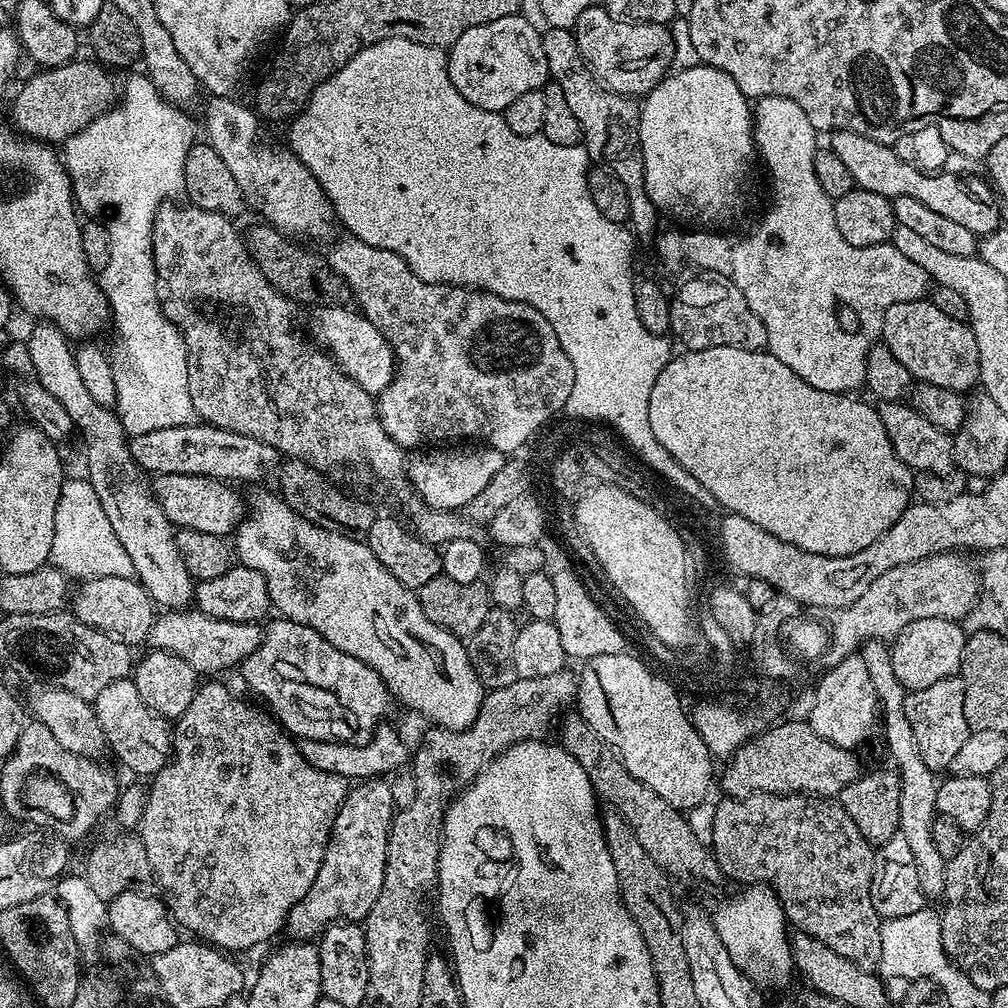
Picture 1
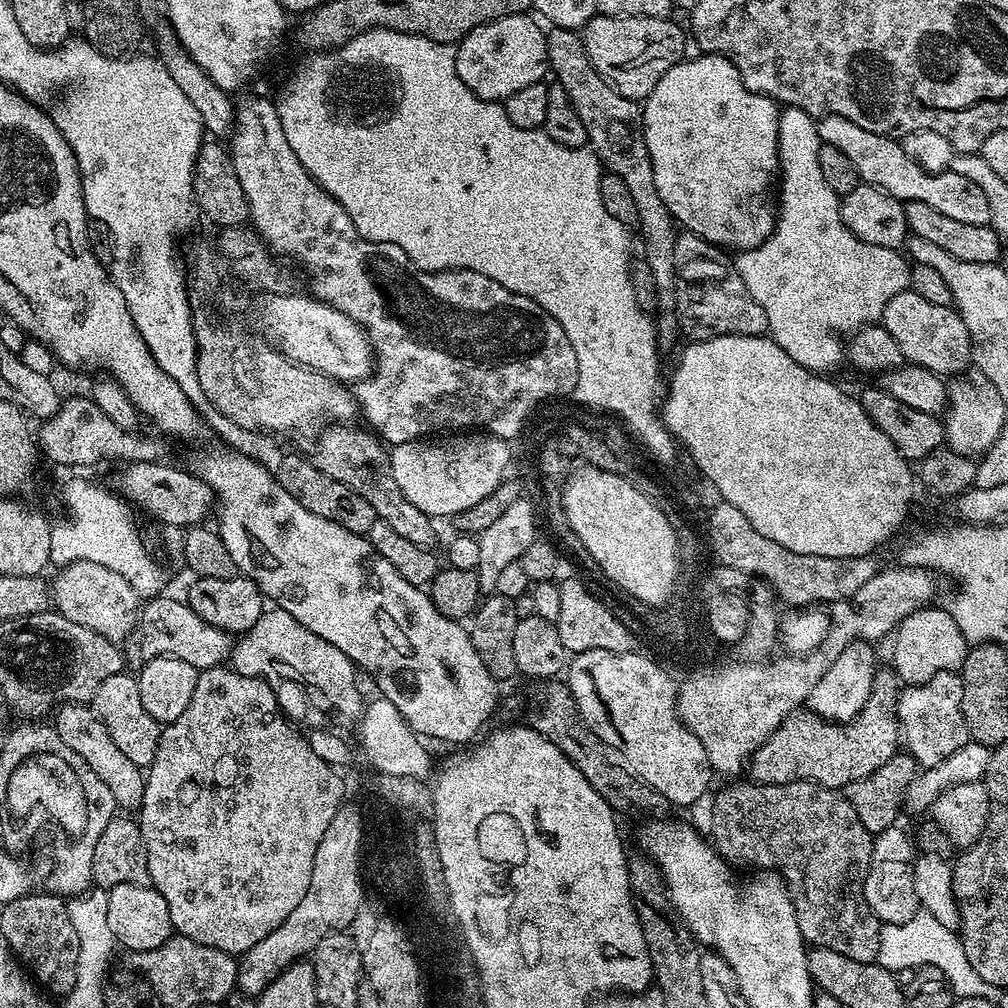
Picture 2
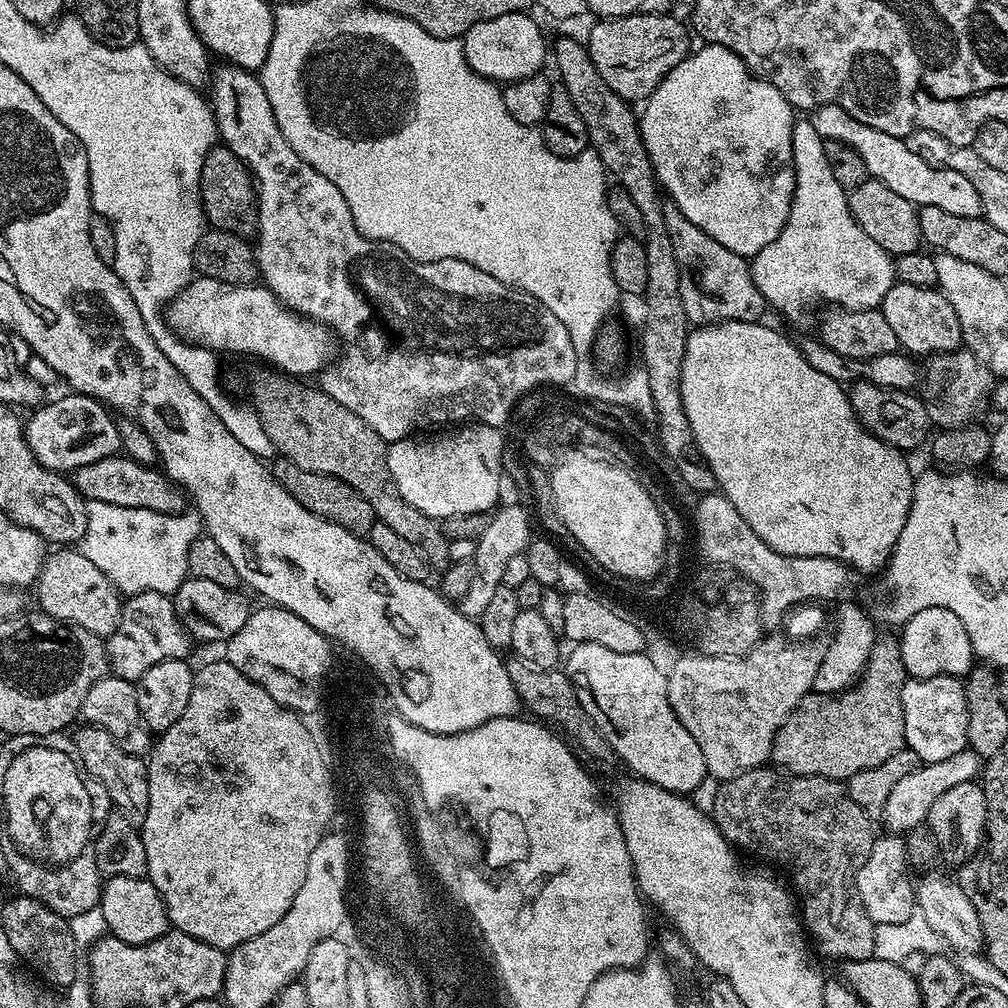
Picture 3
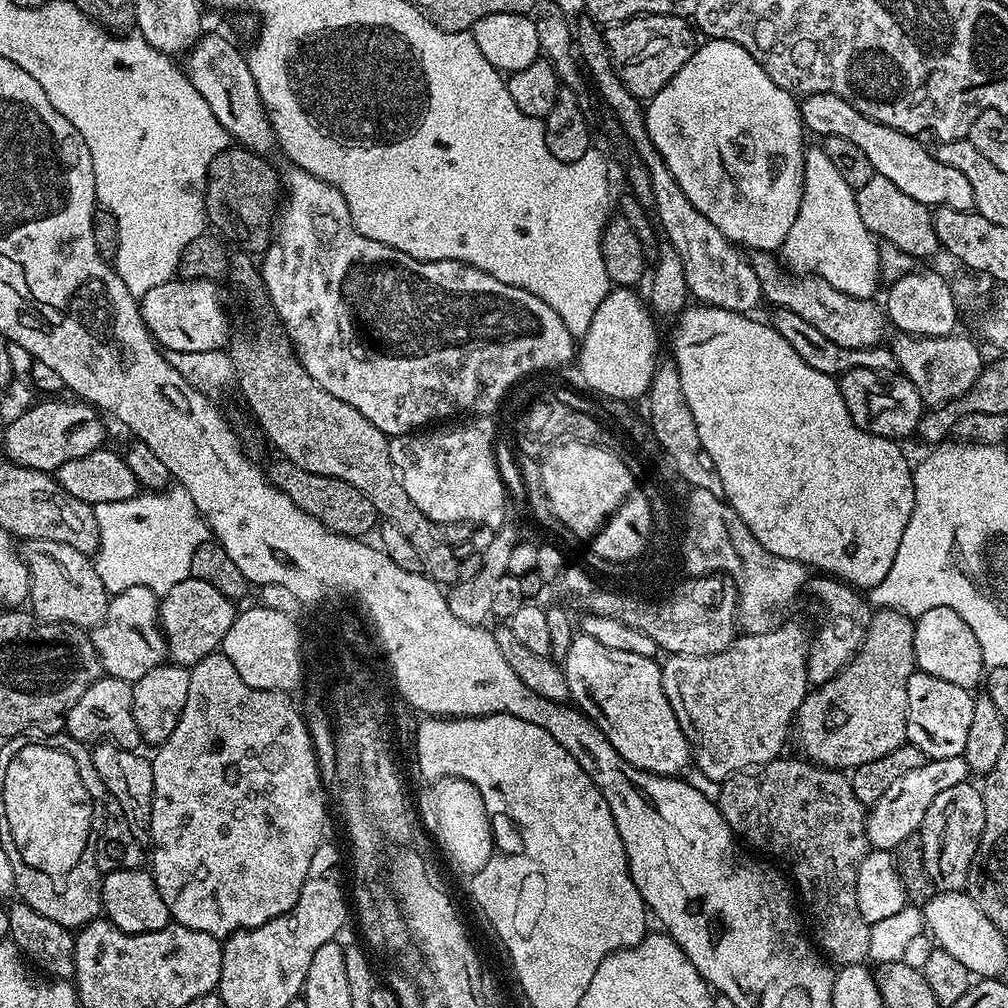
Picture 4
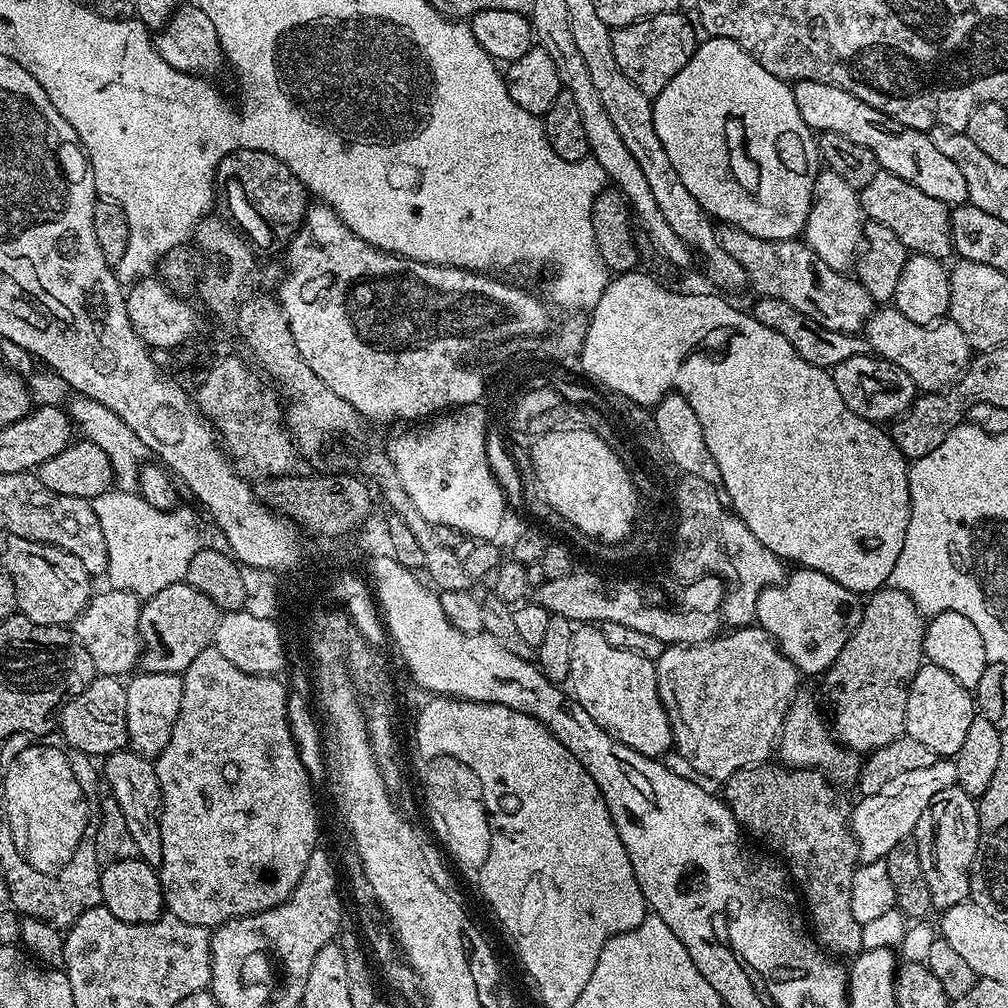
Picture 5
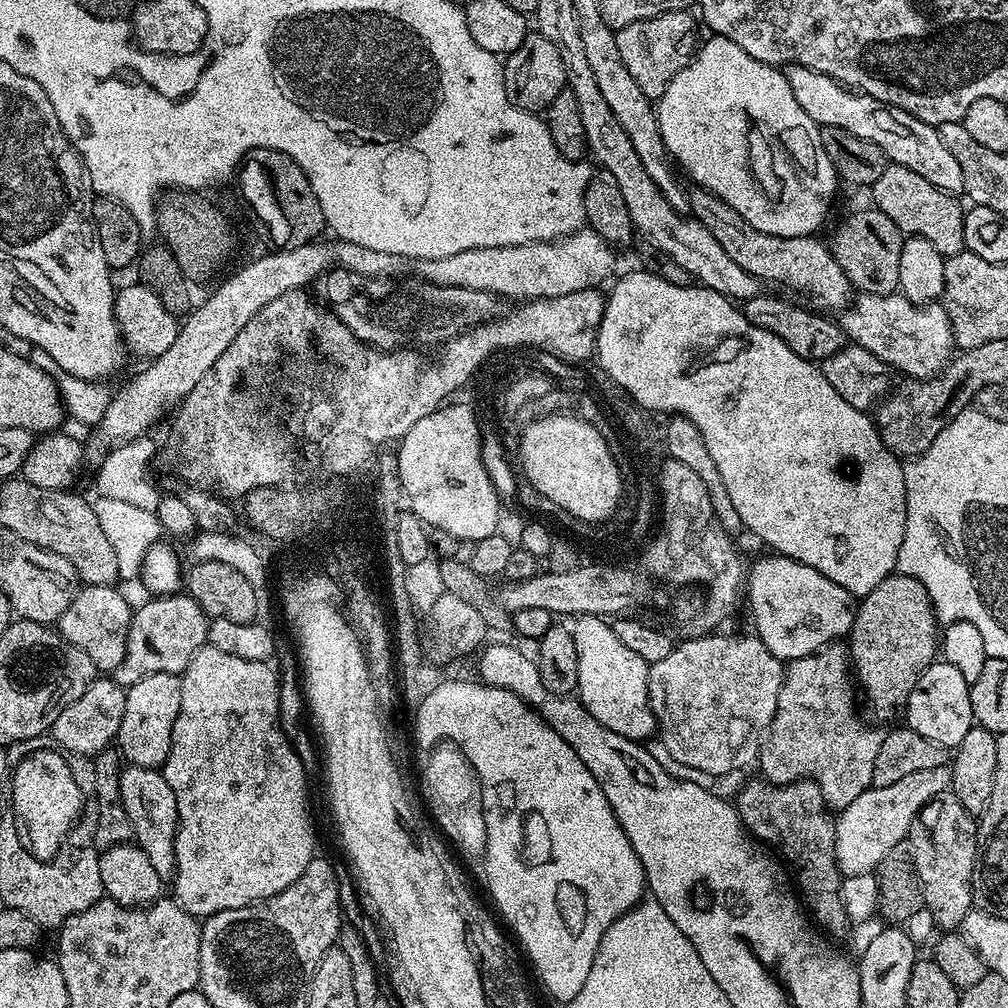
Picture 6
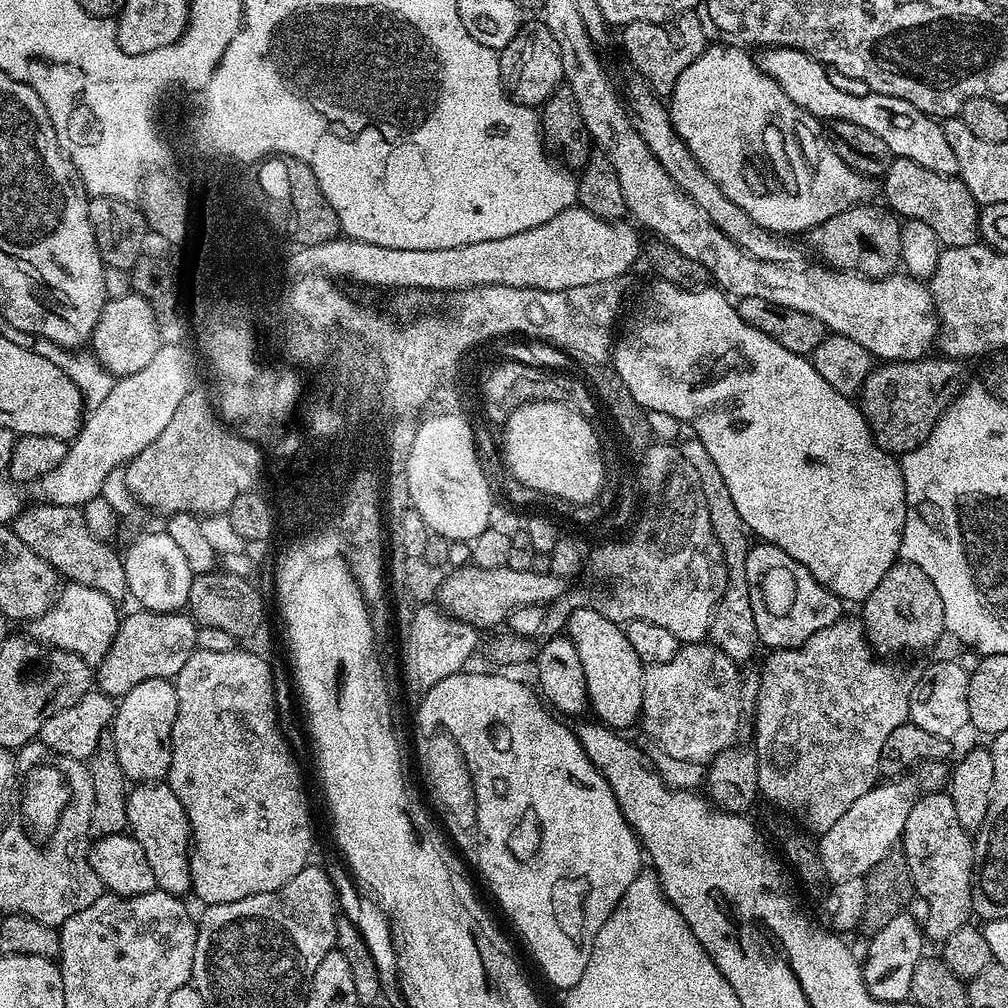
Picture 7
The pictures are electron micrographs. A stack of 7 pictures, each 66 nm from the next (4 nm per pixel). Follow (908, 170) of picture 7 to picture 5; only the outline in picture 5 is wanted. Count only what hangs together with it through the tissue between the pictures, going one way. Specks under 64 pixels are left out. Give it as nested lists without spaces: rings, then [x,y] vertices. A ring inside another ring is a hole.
[[[883,170],[878,174],[874,174],[874,178],[870,178],[870,182],[866,182],[866,186],[859,189],[858,195],[861,213],[868,220],[873,220],[886,226],[908,249],[909,253],[929,256],[941,262],[947,261],[948,255],[950,257],[953,255],[954,249],[952,247],[952,235],[950,234],[952,213],[949,205],[944,204],[938,198],[930,198],[930,194],[922,194],[922,190],[918,190],[918,186],[898,178],[898,174],[890,174]]]

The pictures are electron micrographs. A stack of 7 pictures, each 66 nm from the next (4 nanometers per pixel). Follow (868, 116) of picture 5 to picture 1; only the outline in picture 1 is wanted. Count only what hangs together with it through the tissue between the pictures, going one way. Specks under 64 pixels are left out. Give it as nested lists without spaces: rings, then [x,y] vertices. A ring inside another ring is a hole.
[[[837,130],[831,133],[830,147],[850,170],[850,178],[854,178],[856,187],[862,190],[870,190],[874,194],[882,194],[889,198],[897,196],[918,198],[918,202],[930,206],[930,210],[934,210],[937,214],[942,214],[954,222],[962,222],[962,226],[966,226],[966,230],[970,230],[978,238],[986,237],[1001,227],[1002,204],[987,179],[975,180],[977,177],[972,174],[965,175],[961,179],[956,174],[919,172],[914,166],[898,158],[893,145],[883,144],[874,138],[866,138],[850,130]]]

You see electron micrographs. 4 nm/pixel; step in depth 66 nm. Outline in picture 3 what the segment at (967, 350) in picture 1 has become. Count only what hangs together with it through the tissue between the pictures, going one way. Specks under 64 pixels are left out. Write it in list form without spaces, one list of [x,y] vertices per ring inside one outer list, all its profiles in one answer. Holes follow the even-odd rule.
[[[897,282],[886,294],[879,311],[884,313],[886,322],[890,322],[901,349],[913,357],[927,358],[938,352],[954,352],[961,347],[958,314],[954,314],[954,306],[950,306],[935,287],[923,288]]]

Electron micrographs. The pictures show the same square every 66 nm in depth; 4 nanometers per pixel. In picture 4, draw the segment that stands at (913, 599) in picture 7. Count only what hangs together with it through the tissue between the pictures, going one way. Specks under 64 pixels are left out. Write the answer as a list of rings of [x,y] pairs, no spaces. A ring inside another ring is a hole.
[[[893,608],[873,611],[866,638],[852,661],[835,678],[808,691],[802,706],[798,706],[794,714],[794,736],[800,739],[803,759],[822,768],[851,770],[866,762],[874,762],[874,758],[882,758],[906,743],[906,682],[917,671],[914,634],[913,621],[901,612],[895,612]]]

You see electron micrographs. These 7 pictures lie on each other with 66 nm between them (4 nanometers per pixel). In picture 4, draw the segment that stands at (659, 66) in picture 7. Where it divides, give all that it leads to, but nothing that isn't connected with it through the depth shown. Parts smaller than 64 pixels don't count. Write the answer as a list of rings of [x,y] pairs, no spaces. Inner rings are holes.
[[[676,15],[631,16],[629,20],[623,20],[621,24],[609,24],[603,29],[604,41],[610,54],[610,62],[618,74],[618,78],[622,80],[626,90],[630,90],[630,94],[634,94],[637,100],[641,102],[647,102],[656,96],[658,90],[662,90],[662,86],[666,86],[666,82],[670,82],[670,78],[674,78],[674,74],[678,74],[678,70],[682,70],[685,62],[691,58],[693,52],[697,51],[697,33],[694,31],[693,25],[689,21],[688,25],[682,17]]]

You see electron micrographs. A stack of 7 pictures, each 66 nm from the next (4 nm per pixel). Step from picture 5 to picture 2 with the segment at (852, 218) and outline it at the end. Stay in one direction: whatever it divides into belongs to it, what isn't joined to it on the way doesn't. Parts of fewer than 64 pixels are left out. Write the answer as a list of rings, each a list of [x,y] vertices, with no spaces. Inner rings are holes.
[[[785,107],[781,111],[778,122],[778,150],[780,151],[778,192],[780,188],[780,204],[778,200],[776,225],[773,226],[772,233],[766,238],[766,242],[762,242],[762,246],[743,249],[737,255],[740,257],[735,257],[734,267],[736,273],[742,278],[746,290],[754,298],[754,302],[758,302],[758,306],[762,306],[762,310],[766,310],[766,322],[768,323],[768,332],[771,335],[772,341],[778,346],[782,346],[782,350],[786,350],[786,354],[790,354],[790,358],[794,358],[794,362],[798,362],[798,366],[802,366],[806,370],[817,374],[832,374],[832,371],[840,363],[844,364],[846,360],[846,344],[843,339],[840,341],[840,332],[851,334],[858,328],[877,323],[884,315],[886,302],[890,302],[890,298],[894,298],[896,294],[909,291],[912,284],[912,268],[909,261],[903,255],[901,255],[902,257],[899,256],[901,253],[897,249],[883,248],[882,246],[874,246],[873,244],[862,242],[844,225],[842,214],[840,213],[840,197],[837,196],[834,190],[830,190],[830,185],[826,182],[826,178],[822,178],[822,170],[818,166],[818,150],[820,149],[820,145],[820,135],[816,129],[816,120],[810,113],[801,108],[789,107]]]

